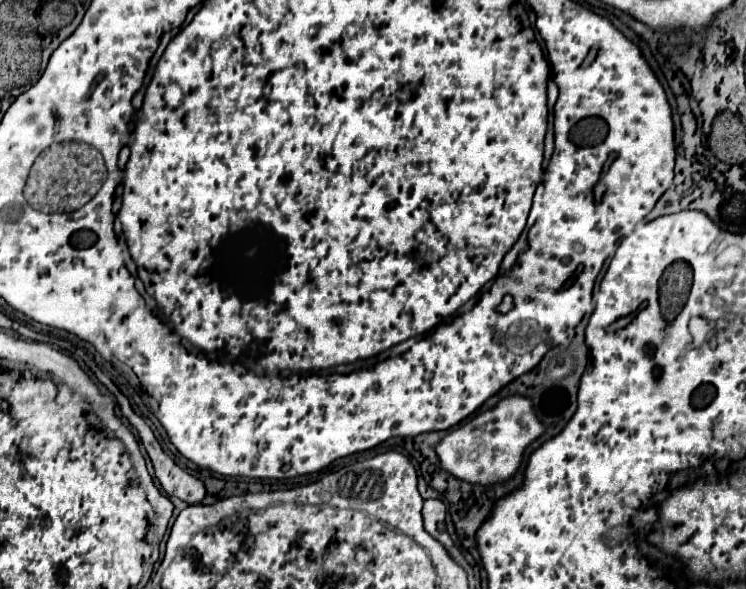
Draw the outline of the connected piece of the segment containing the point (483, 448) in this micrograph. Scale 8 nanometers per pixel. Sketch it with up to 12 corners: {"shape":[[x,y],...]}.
{"shape":[[530,399],[501,400],[436,446],[446,472],[512,476],[544,432]]}

